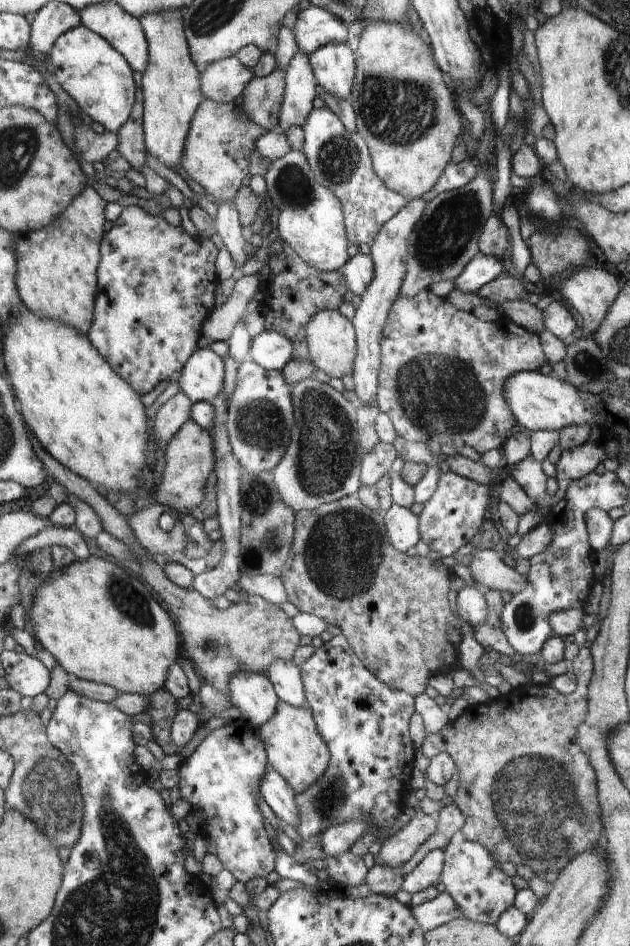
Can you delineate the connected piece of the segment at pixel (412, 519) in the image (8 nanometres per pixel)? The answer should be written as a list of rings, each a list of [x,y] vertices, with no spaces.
[[[396,503],[384,513],[387,534],[392,546],[398,551],[406,553],[421,540],[419,535],[419,516],[410,507]]]

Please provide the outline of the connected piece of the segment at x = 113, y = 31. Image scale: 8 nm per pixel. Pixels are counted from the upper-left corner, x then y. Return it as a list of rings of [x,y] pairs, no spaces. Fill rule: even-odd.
[[[112,1],[87,6],[80,13],[82,25],[121,51],[134,70],[144,72],[149,62],[149,43],[140,18]]]

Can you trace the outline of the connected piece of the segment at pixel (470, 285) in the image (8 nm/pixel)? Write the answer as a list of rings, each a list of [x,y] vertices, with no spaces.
[[[478,253],[462,271],[462,274],[454,280],[456,288],[462,292],[476,293],[489,282],[497,279],[502,273],[507,272],[502,260],[493,256],[484,256]]]

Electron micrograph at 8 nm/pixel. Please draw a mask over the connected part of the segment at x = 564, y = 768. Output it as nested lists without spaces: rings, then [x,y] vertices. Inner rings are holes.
[[[580,646],[580,654],[578,654],[576,660],[578,662],[574,662],[574,664],[578,664],[580,670],[576,672],[577,688],[574,692],[567,695],[562,694],[556,691],[550,682],[548,684],[538,683],[537,685],[531,683],[528,686],[512,688],[508,694],[504,695],[504,698],[497,697],[488,703],[476,706],[468,705],[461,716],[454,721],[449,721],[440,732],[426,735],[422,744],[424,756],[428,756],[431,759],[444,752],[452,757],[459,769],[460,784],[456,794],[453,796],[453,802],[464,815],[465,823],[459,832],[458,838],[466,838],[466,840],[482,843],[482,846],[490,850],[500,863],[512,862],[512,864],[518,866],[520,864],[528,865],[539,877],[544,877],[549,883],[557,876],[559,870],[564,869],[566,865],[572,862],[574,857],[585,853],[585,850],[598,846],[597,842],[602,823],[600,803],[597,799],[596,774],[593,771],[592,763],[577,745],[577,730],[580,728],[581,722],[585,720],[585,714],[588,712],[588,684],[590,684],[592,670],[594,670],[588,647]]]

